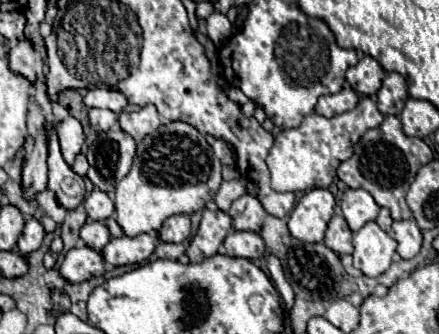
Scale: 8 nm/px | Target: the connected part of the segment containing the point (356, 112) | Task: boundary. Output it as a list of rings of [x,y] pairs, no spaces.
[[[362,97],[352,111],[334,115],[330,119],[310,113],[296,129],[280,131],[274,137],[274,145],[266,157],[272,173],[274,191],[306,191],[306,189],[328,189],[336,177],[336,169],[344,159],[352,157],[356,143],[364,137],[364,131],[380,127],[384,115],[378,111],[370,97]]]

